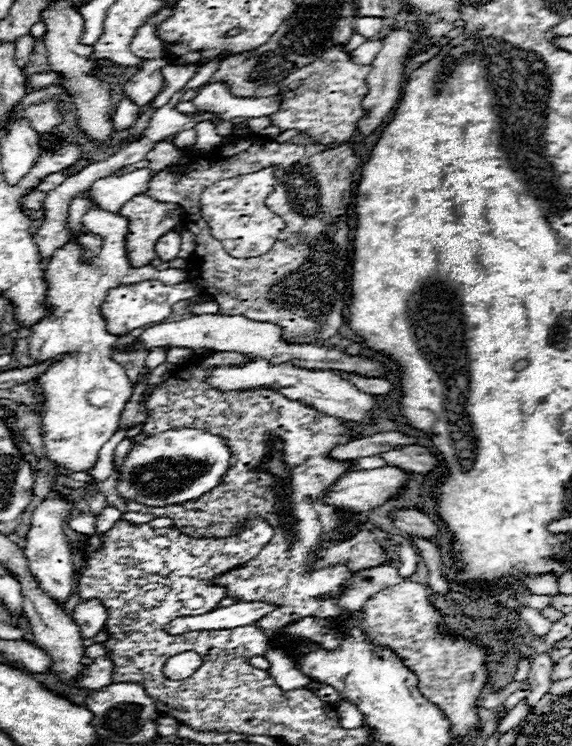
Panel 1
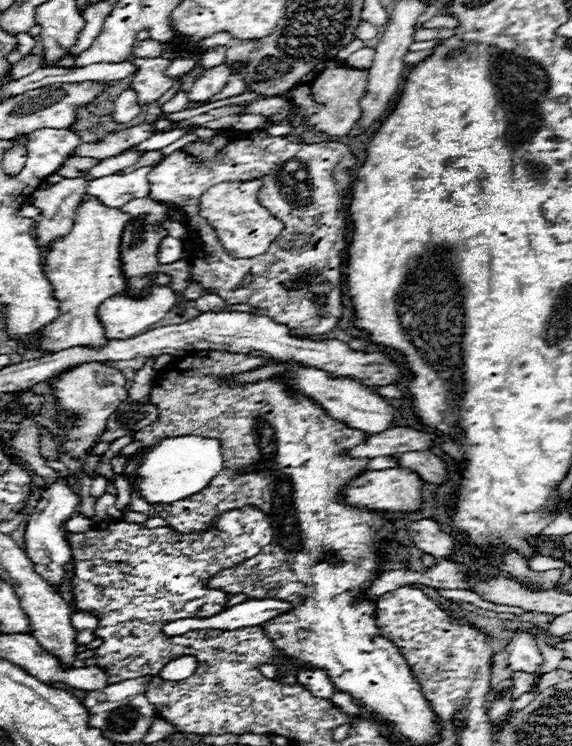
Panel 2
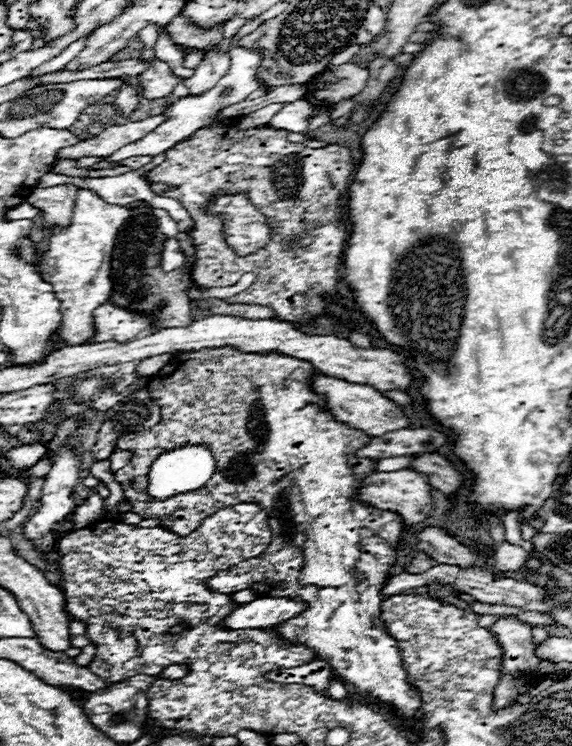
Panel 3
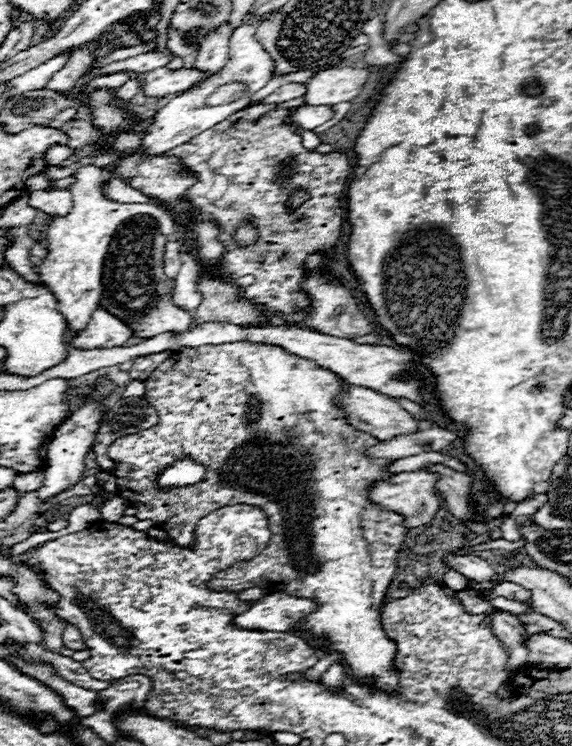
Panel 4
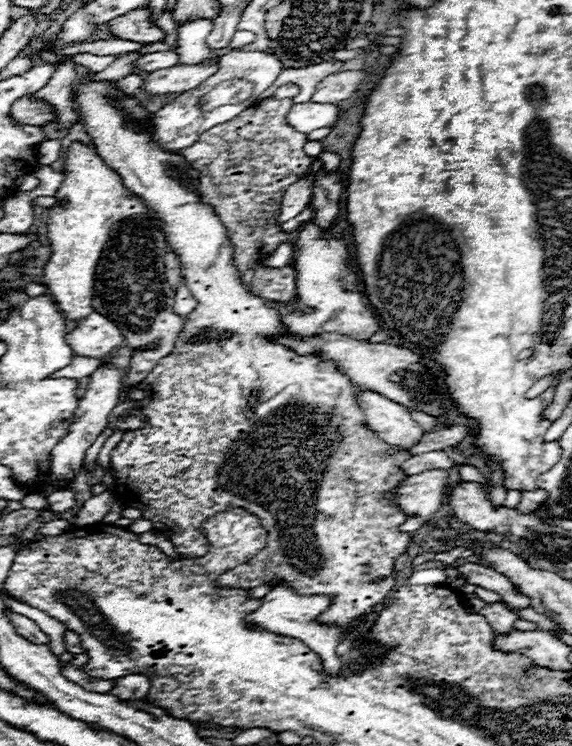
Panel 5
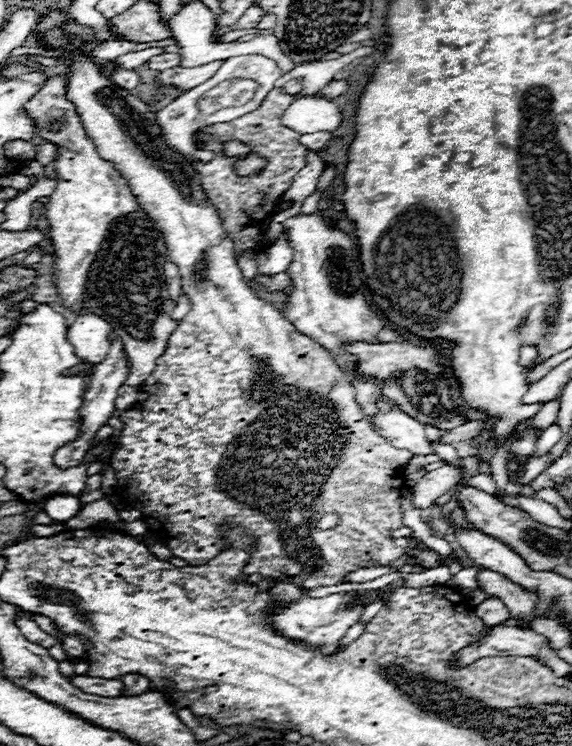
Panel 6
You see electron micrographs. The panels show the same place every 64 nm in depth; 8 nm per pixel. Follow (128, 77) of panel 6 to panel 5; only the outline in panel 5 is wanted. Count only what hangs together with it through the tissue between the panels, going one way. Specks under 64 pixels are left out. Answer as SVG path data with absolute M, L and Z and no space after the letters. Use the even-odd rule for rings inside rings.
M132 74L132 76L126 76L124 80L120 80L116 86L118 86L118 90L120 92L124 92L126 96L132 96L140 86L142 86L144 82L142 82L142 78L140 76L136 76L136 74Z

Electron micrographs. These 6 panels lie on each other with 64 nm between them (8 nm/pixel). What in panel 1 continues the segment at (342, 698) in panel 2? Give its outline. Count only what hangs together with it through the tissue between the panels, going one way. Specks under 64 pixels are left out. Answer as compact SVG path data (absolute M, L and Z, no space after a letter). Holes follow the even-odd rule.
M348 700L336 702L336 710L338 710L338 716L340 716L340 726L342 728L354 730L354 728L364 726L364 716L362 716L362 712L360 712L354 704L350 704Z

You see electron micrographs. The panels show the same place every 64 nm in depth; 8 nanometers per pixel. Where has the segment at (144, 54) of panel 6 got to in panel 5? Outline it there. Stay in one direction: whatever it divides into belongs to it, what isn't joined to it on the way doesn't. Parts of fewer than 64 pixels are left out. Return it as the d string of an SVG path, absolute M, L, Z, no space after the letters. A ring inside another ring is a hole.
M126 54L122 58L118 58L116 62L112 62L106 70L102 70L98 76L98 80L106 80L106 82L118 82L122 80L124 76L132 74L132 62L136 60L138 56L136 54Z

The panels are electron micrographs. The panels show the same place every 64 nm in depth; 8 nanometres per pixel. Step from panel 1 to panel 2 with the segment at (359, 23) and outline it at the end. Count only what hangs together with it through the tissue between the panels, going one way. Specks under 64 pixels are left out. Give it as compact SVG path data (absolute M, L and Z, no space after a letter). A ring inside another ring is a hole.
M362 20L360 26L358 26L358 30L356 30L356 36L362 38L362 40L370 40L370 38L374 38L378 32L380 32L380 28L376 28L374 24Z

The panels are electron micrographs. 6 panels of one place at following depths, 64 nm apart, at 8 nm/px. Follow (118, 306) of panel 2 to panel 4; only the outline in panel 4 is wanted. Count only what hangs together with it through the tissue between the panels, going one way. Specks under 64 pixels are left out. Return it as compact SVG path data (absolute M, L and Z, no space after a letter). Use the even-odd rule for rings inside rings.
M98 308L88 322L88 330L76 334L70 346L84 350L92 350L98 346L122 346L128 342L128 338L132 338L132 334L134 330L126 326L124 320L104 308Z

